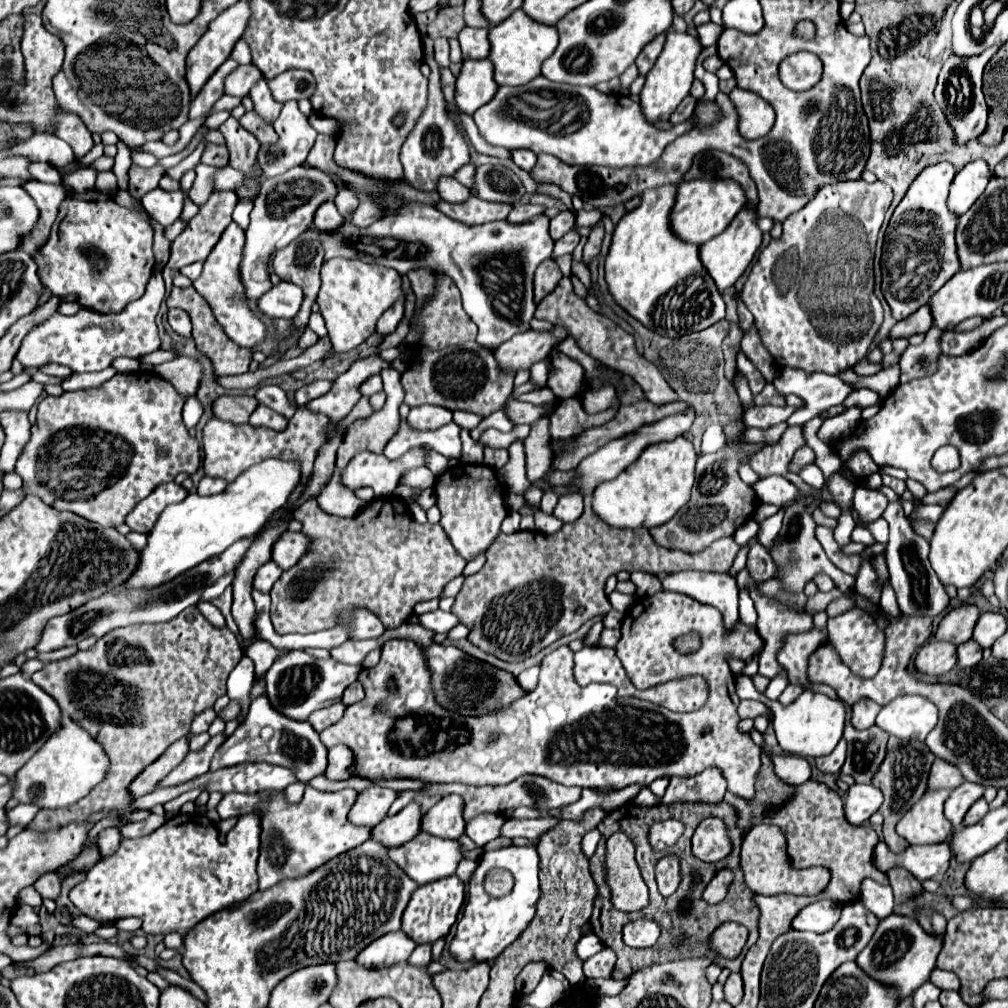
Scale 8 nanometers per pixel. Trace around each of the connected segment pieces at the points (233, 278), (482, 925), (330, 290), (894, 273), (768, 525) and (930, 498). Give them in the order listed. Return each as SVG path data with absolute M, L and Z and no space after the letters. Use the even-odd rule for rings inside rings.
M231 221L229 227L223 231L221 239L217 241L217 245L213 247L213 251L209 253L209 257L205 259L203 273L197 281L193 281L193 287L207 299L207 303L213 309L215 319L223 325L227 337L233 343L237 343L239 347L253 347L265 337L265 325L243 303L245 293L243 293L243 285L239 281L239 261L241 261L243 243L245 243L243 229L235 221Z
M505 847L499 851L487 851L481 855L477 871L473 871L473 879L469 879L469 899L463 909L463 917L457 923L457 933L449 945L451 955L459 963L467 961L489 961L495 959L509 943L517 939L517 935L527 927L527 923L535 915L535 903L541 895L539 891L539 855L535 847ZM495 867L509 869L515 877L515 887L511 895L505 897L491 897L483 891L483 875Z
M329 259L321 267L321 291L317 303L321 315L327 323L329 339L335 353L351 351L361 345L371 333L375 333L375 323L383 311L387 311L397 299L403 299L401 275L393 269L365 265L355 259Z
M937 163L919 173L911 183L903 201L897 205L891 223L887 227L887 239L883 245L881 273L883 295L897 321L909 317L919 307L927 305L931 295L939 291L957 271L959 259L955 249L957 217L947 211L947 193L955 177L955 169L949 163Z
M780 508L773 517L769 517L769 519L765 519L763 523L761 523L761 529L759 529L759 543L765 547L765 549L769 549L771 545L773 545L773 539L777 537L777 533L779 533L779 529L781 529L781 519L784 517L784 510Z
M943 487L941 491L933 491L933 493L927 493L923 499L921 499L921 503L939 503L941 507L947 507L949 503L951 503L951 499L955 497L955 493L957 493L957 489L955 487Z

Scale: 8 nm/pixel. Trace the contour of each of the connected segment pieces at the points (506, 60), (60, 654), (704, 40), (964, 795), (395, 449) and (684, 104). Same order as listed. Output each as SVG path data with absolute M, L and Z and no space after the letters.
M517 9L503 23L495 25L489 31L489 61L495 67L495 83L497 85L525 85L537 75L541 75L541 65L547 57L553 55L557 47L557 29L549 25L541 25L527 17L521 9Z
M73 645L73 647L61 647L61 649L49 651L49 653L45 653L45 655L39 653L37 659L41 659L41 661L59 661L59 659L63 659L63 657L71 657L75 651L79 651L77 645Z
M711 21L705 23L705 25L701 25L701 27L697 27L701 45L703 45L703 47L707 47L707 45L715 45L717 39L719 39L719 35L721 35L721 31L723 31L723 27L719 27L719 25L711 23Z
M965 781L963 785L959 785L957 789L951 791L949 799L945 801L945 817L953 823L955 829L961 827L967 809L969 809L979 797L983 797L983 791L985 791L985 787L981 787L981 785L977 785L977 783L967 783L967 781Z
M401 423L401 427L399 427L399 431L393 435L393 439L385 445L385 455L389 457L389 459L397 459L397 457L401 457L405 451L409 449L409 427L407 427L407 423Z
M687 95L687 97L681 101L681 105L677 107L677 111L671 115L671 123L677 125L677 123L689 119L689 115L691 115L693 109L695 109L695 105L697 105L697 99L691 97L691 95Z

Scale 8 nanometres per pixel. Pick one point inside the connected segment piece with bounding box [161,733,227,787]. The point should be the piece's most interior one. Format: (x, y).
(196, 763)

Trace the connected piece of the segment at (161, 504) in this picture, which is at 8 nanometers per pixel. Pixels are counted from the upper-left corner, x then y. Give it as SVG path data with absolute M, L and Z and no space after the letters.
M177 483L159 485L149 497L145 497L137 507L127 515L125 523L137 533L149 533L157 523L161 511L171 503L181 503L187 497L187 491Z

